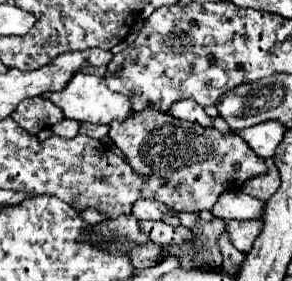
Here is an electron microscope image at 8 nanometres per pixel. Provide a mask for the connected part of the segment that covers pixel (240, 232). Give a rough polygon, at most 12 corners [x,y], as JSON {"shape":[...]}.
{"shape":[[230,220],[234,248],[248,254],[262,220]]}

